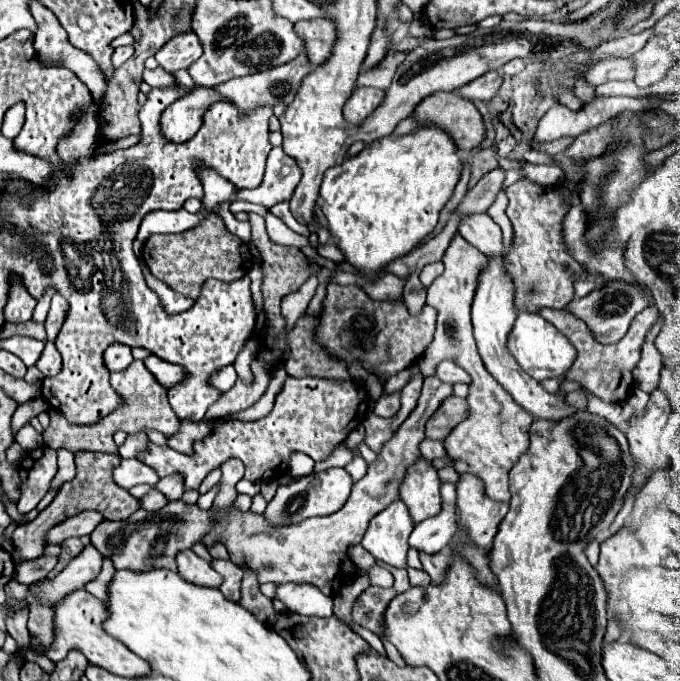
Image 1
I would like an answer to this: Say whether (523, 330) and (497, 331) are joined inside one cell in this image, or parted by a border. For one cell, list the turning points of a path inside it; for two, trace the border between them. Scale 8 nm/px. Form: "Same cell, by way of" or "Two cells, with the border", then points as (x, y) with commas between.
Two cells, with the border (519, 311), (514, 327), (511, 329), (510, 334), (508, 334), (506, 348), (514, 357), (515, 363), (518, 363), (518, 366), (528, 376), (539, 381)

